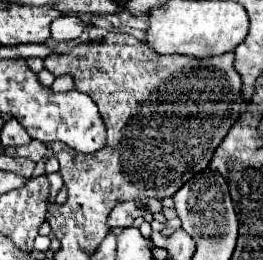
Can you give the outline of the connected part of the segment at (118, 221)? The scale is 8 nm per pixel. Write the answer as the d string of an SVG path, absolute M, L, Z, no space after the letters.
M141 198L141 200L127 200L115 206L115 210L111 210L107 224L109 228L127 228L135 222L135 218L143 216L143 214L157 214L161 212L161 202L153 200L153 198Z

